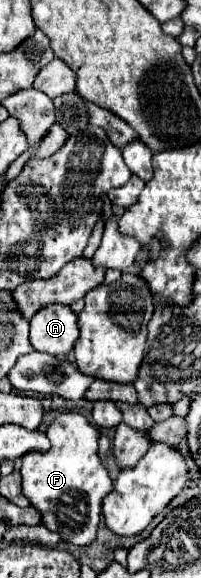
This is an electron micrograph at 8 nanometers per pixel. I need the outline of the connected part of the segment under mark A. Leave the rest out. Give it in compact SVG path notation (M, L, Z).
M43 307L43 311L33 315L29 325L33 349L49 355L69 353L79 337L77 315L69 307Z

